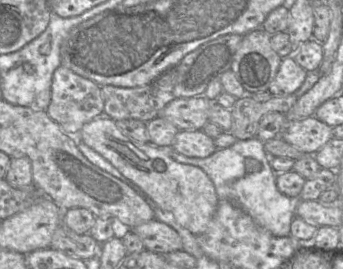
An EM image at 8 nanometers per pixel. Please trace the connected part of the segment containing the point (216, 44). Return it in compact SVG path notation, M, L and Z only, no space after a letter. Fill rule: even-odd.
M227 34L206 42L144 86L132 88L101 86L104 115L114 121L137 119L148 122L156 118L160 111L174 99L202 96L213 79L220 78L224 72L231 69L234 55L242 38L243 36L239 34Z

